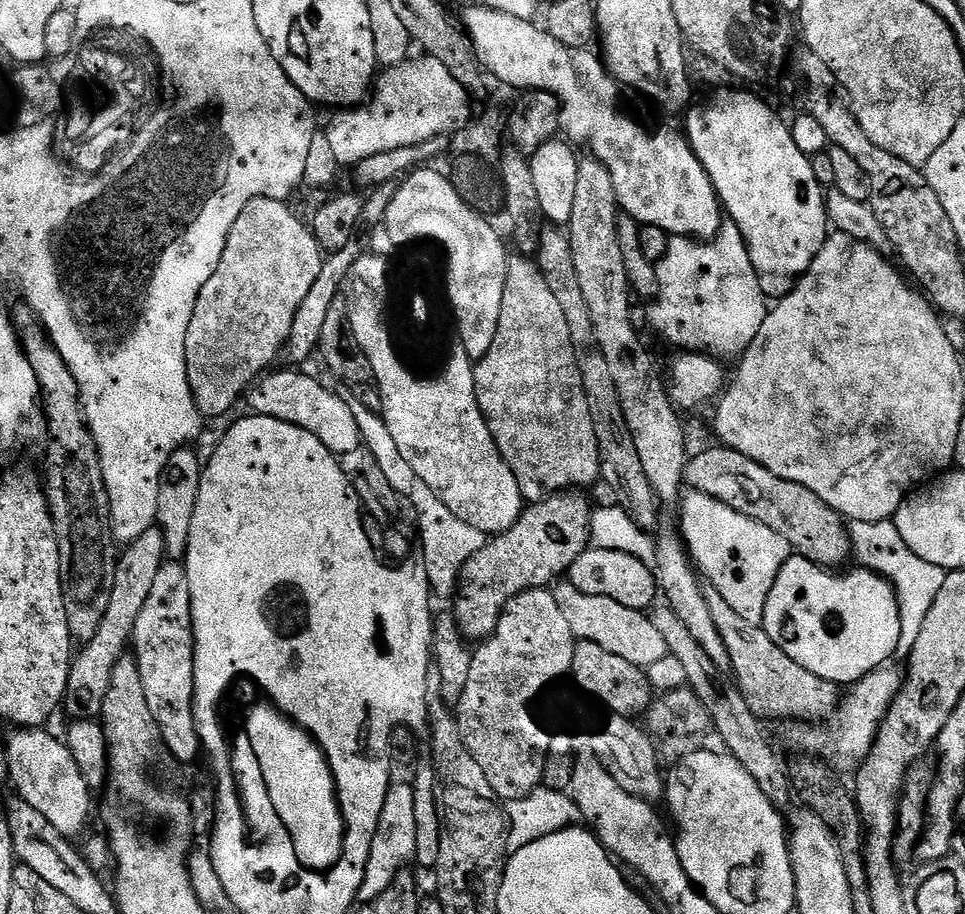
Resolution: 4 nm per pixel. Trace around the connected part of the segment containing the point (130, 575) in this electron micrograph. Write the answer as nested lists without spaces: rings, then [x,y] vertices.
[[[153,526],[144,534],[138,534],[129,544],[123,545],[114,570],[114,586],[110,590],[110,602],[106,606],[106,614],[102,618],[102,626],[94,638],[83,641],[84,648],[75,653],[68,675],[68,688],[64,691],[63,711],[72,715],[73,721],[96,720],[102,714],[102,706],[106,706],[106,693],[110,690],[110,678],[114,675],[114,666],[129,651],[134,626],[138,622],[138,614],[142,614],[150,589],[154,586],[158,570],[166,562],[166,538],[162,538],[159,526]]]

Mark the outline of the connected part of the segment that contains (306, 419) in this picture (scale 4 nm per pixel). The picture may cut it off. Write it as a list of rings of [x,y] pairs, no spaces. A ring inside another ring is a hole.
[[[271,372],[257,379],[247,393],[246,401],[248,400],[252,407],[249,409],[255,415],[278,418],[314,434],[314,438],[318,438],[322,446],[326,446],[340,458],[344,458],[347,452],[354,451],[356,447],[361,447],[362,441],[352,404],[348,405],[338,393],[331,392],[312,376],[303,376],[300,372]]]

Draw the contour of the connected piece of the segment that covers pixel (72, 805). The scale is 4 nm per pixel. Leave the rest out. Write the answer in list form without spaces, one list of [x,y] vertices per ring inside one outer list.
[[[20,728],[8,740],[8,772],[11,787],[16,787],[19,799],[25,800],[54,830],[69,838],[76,835],[88,824],[88,815],[92,812],[93,789],[88,787],[78,762],[74,762],[72,751],[63,739],[60,740],[48,730]]]

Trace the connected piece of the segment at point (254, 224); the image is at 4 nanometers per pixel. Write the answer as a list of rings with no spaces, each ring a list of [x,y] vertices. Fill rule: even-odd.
[[[265,196],[251,200],[246,210],[238,214],[238,222],[234,222],[226,238],[226,250],[222,250],[218,270],[210,274],[210,282],[206,282],[198,294],[190,330],[186,330],[186,370],[201,417],[226,415],[235,406],[236,399],[240,395],[241,399],[253,381],[269,367],[267,364],[279,352],[281,355],[294,314],[322,271],[325,261],[322,247],[311,227],[300,221],[288,206],[285,201]]]

